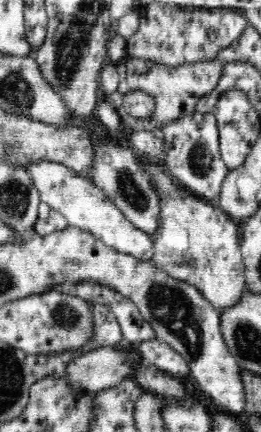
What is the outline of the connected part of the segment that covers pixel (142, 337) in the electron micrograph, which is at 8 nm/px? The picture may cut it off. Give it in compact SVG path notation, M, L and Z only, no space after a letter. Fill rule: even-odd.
M59 285L56 290L72 294L90 303L100 303L107 306L121 326L125 342L138 344L158 338L152 325L142 316L140 309L129 298L123 297L106 285Z

